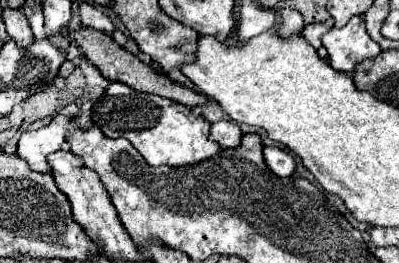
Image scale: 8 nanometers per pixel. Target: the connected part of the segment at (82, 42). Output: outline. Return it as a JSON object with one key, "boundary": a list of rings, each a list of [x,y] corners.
{"boundary":[[[82,27],[82,29],[76,29],[76,31],[72,33],[72,41],[82,47],[86,59],[88,59],[92,65],[96,65],[96,67],[100,69],[100,73],[102,73],[108,81],[124,83],[124,85],[128,85],[128,87],[132,87],[132,89],[136,89],[136,91],[142,91],[142,93],[162,95],[162,97],[166,97],[166,99],[178,101],[178,103],[188,105],[188,107],[194,107],[194,105],[200,105],[200,103],[206,101],[200,93],[196,93],[196,91],[184,87],[184,85],[180,85],[180,83],[174,83],[172,79],[168,79],[168,77],[164,77],[162,73],[158,73],[152,65],[148,65],[148,63],[140,61],[138,57],[134,57],[132,53],[128,53],[124,47],[120,47],[120,45],[118,45],[110,35],[106,35],[106,33],[98,33],[98,31],[94,31],[94,29]]]}

